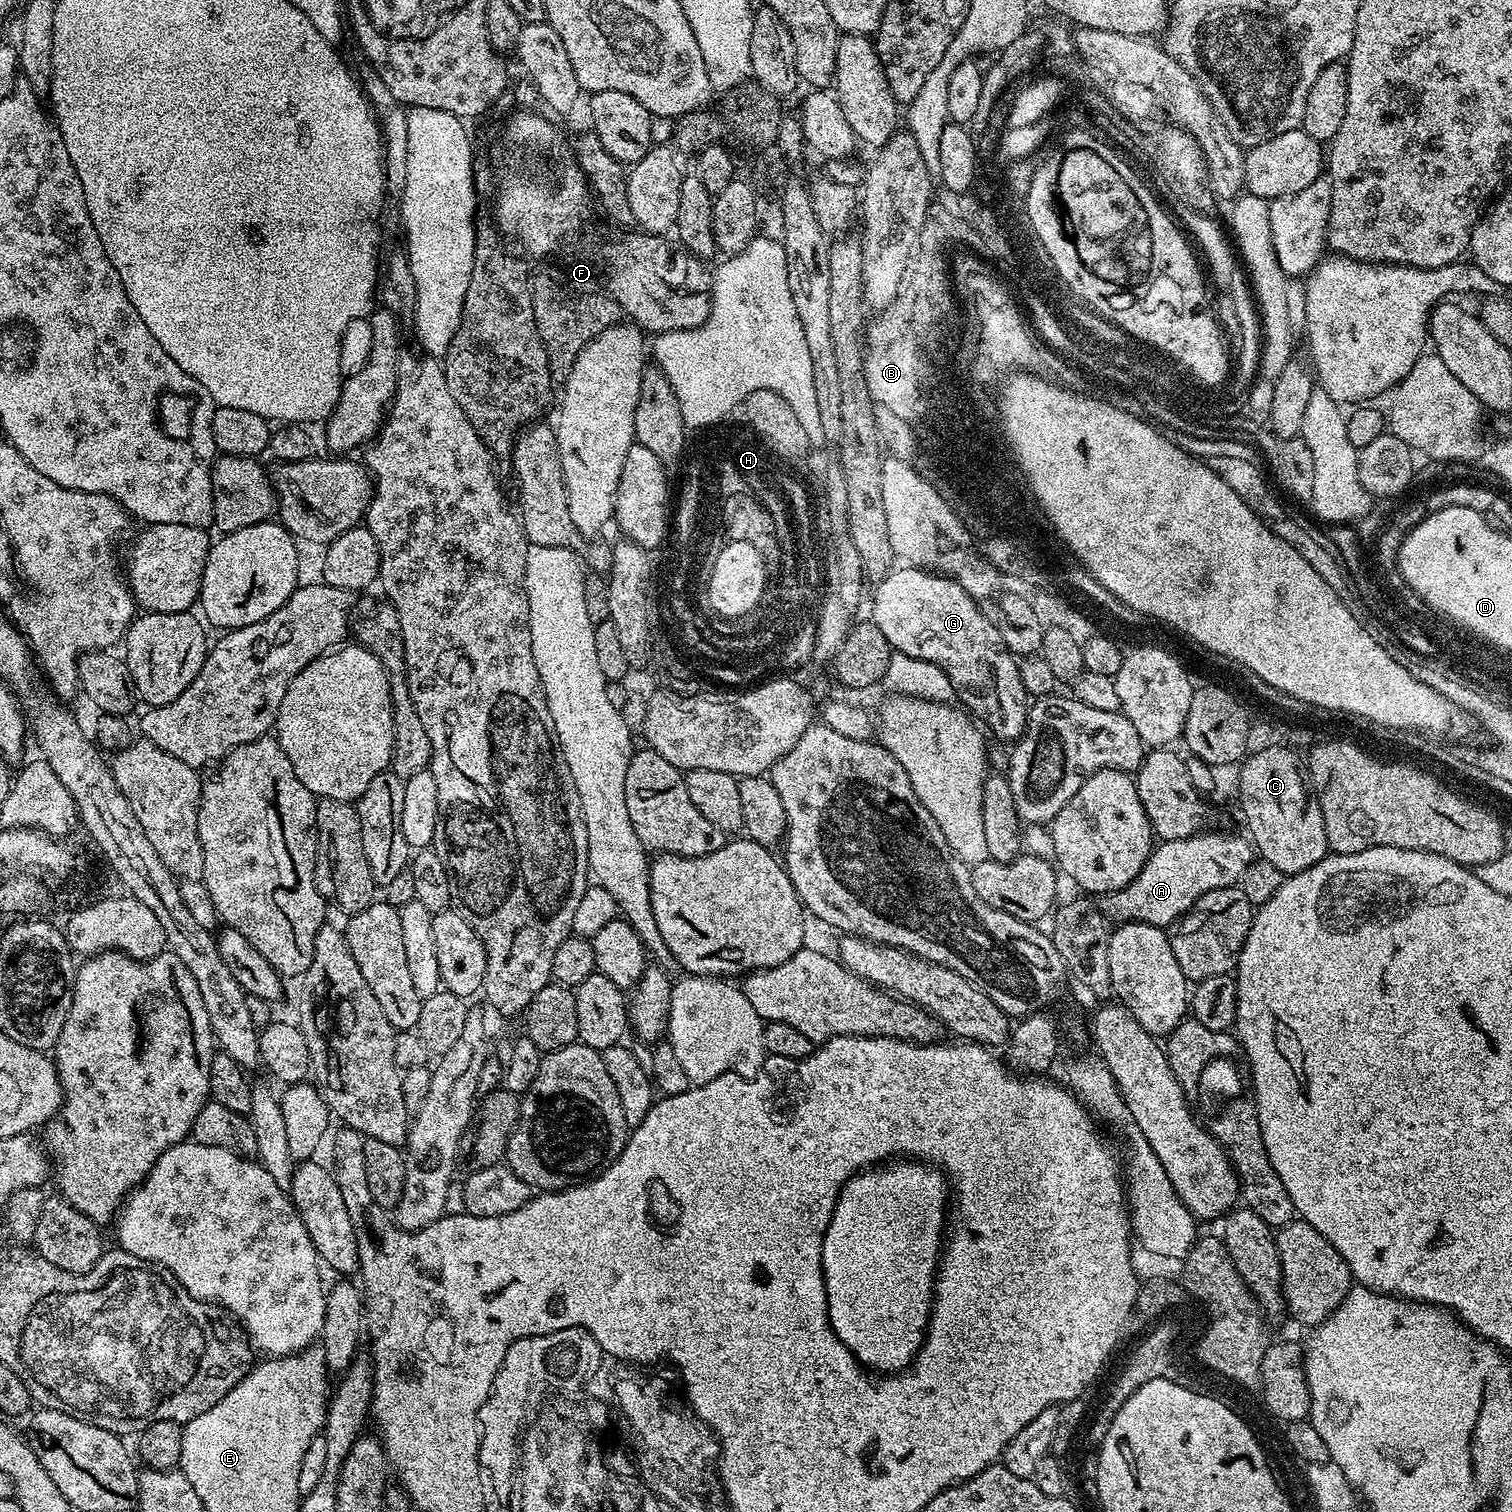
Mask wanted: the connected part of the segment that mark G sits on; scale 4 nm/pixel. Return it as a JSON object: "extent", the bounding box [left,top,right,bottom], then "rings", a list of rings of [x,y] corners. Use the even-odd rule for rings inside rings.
{"extent":[870,566,1030,742],"rings":[[[900,566],[897,572],[891,572],[889,571],[884,577],[889,576],[877,586],[876,593],[872,596],[870,613],[870,619],[886,634],[889,646],[910,658],[937,664],[950,678],[955,699],[960,699],[959,703],[989,733],[992,731],[998,739],[1008,740],[1007,742],[1019,740],[1028,721],[1030,697],[1024,690],[1017,657],[1007,648],[1001,629],[994,620],[992,625],[991,618],[980,609],[983,607],[954,579],[920,567]]]}

